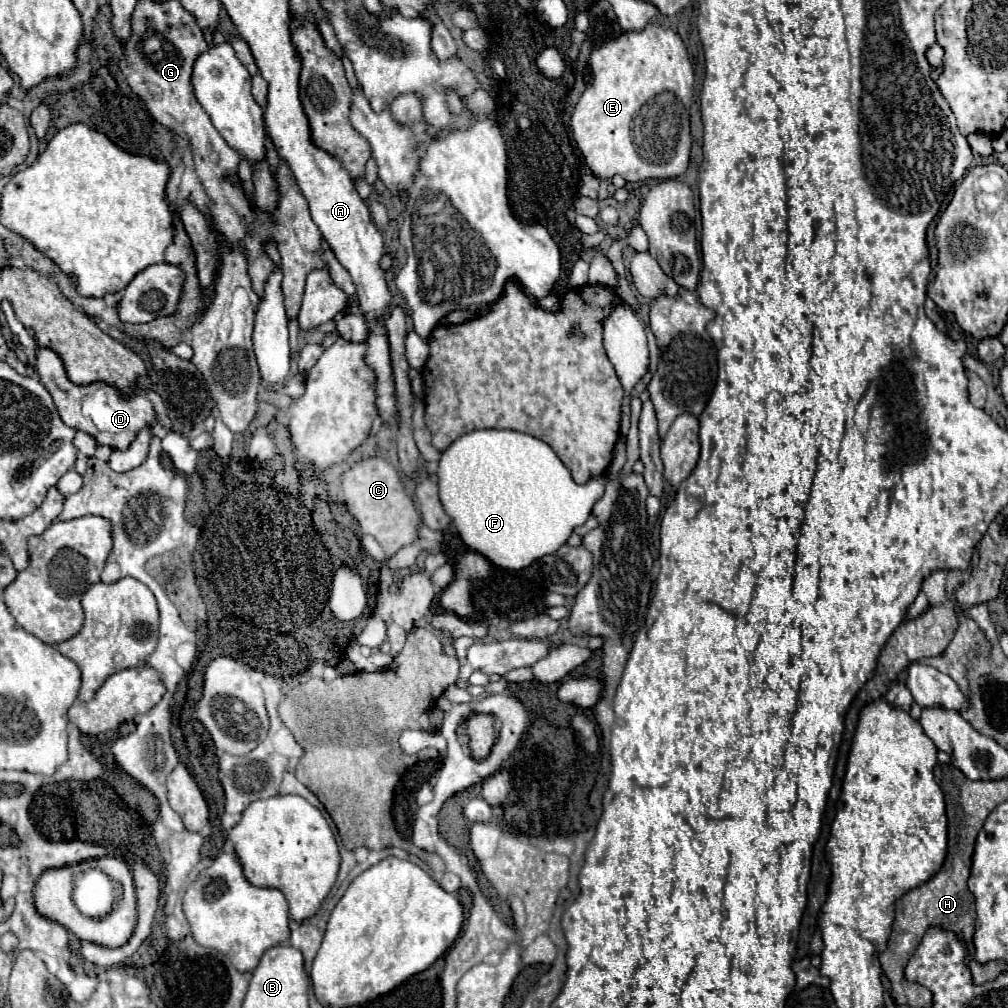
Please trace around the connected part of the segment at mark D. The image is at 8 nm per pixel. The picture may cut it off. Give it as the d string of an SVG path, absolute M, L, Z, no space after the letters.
M37 349L35 373L51 393L63 423L73 429L81 429L89 433L97 441L97 445L107 445L111 449L125 451L143 427L149 427L155 423L155 409L145 393L123 395L117 387L109 383L75 385L67 379L67 373L63 369L59 355L53 353L51 349Z

